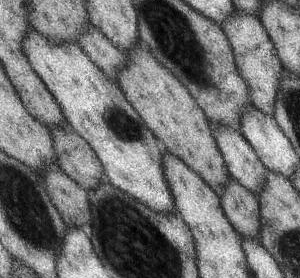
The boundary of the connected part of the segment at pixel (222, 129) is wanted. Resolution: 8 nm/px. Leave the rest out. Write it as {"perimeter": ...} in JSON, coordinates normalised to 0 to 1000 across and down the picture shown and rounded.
{"perimeter":[[[700,442],[723,529],[740,550],[767,640],[870,698],[890,608],[810,482],[773,457]]]}

